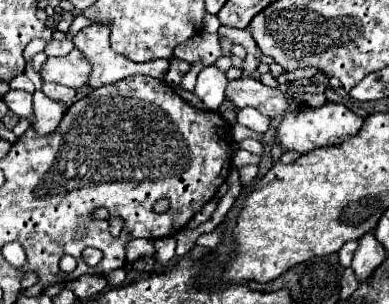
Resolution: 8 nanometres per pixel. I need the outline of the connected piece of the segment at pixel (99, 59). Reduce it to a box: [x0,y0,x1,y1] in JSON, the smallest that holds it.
[73,25,169,89]

